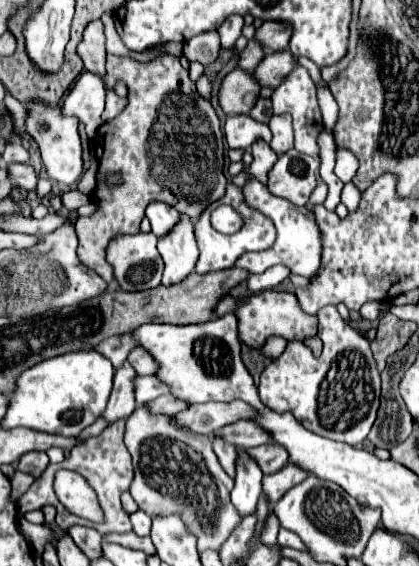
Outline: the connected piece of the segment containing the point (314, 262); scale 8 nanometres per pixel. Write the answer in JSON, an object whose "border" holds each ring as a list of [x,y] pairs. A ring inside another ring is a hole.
{"border":[[[250,180],[244,186],[244,196],[252,208],[260,210],[262,214],[268,214],[268,218],[274,222],[278,230],[278,236],[272,248],[262,252],[244,252],[244,256],[240,256],[236,264],[248,270],[250,274],[262,274],[274,264],[286,264],[294,274],[300,274],[304,278],[314,278],[314,274],[318,274],[320,268],[320,252],[322,252],[322,234],[314,214],[306,208],[296,208],[294,204],[288,204],[284,198],[272,196],[272,192],[268,192],[268,188],[258,180]]]}

